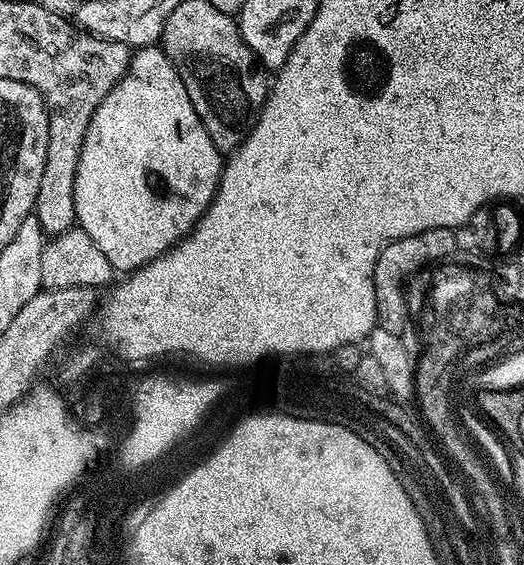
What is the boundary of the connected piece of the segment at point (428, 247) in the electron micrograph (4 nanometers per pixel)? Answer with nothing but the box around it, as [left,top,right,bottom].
[373,227,455,334]

